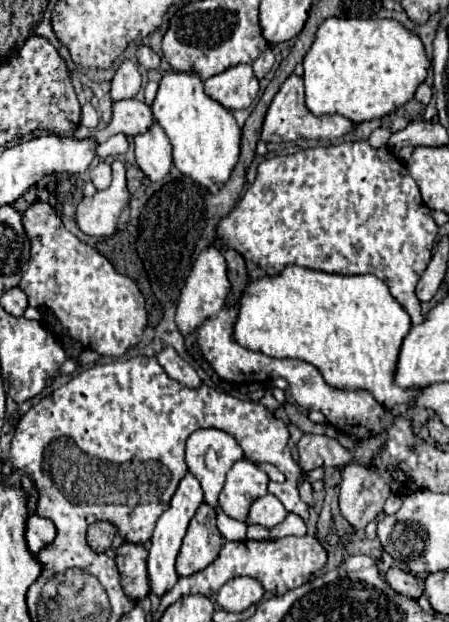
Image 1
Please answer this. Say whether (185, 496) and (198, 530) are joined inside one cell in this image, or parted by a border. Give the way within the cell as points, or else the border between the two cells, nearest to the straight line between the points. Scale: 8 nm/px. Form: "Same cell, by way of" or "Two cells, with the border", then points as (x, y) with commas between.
Two cells, with the border (179, 577), (175, 569), (178, 552), (192, 518), (205, 501)

